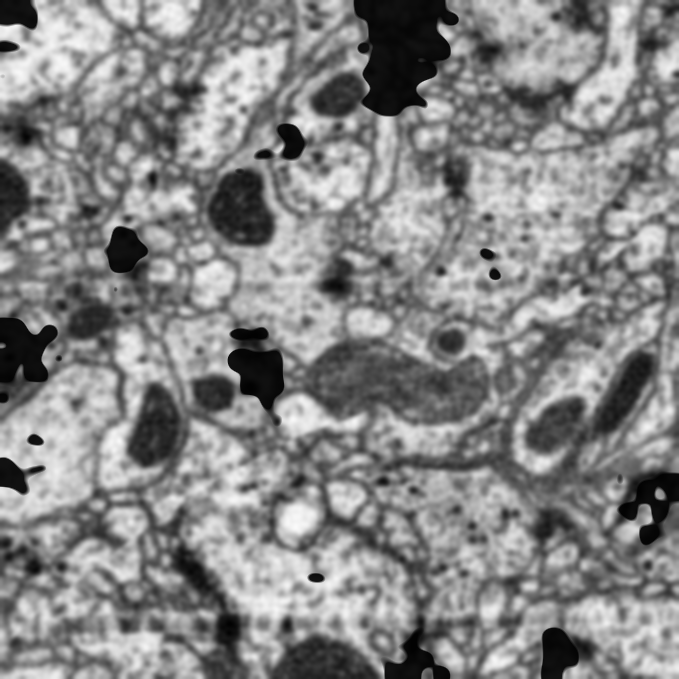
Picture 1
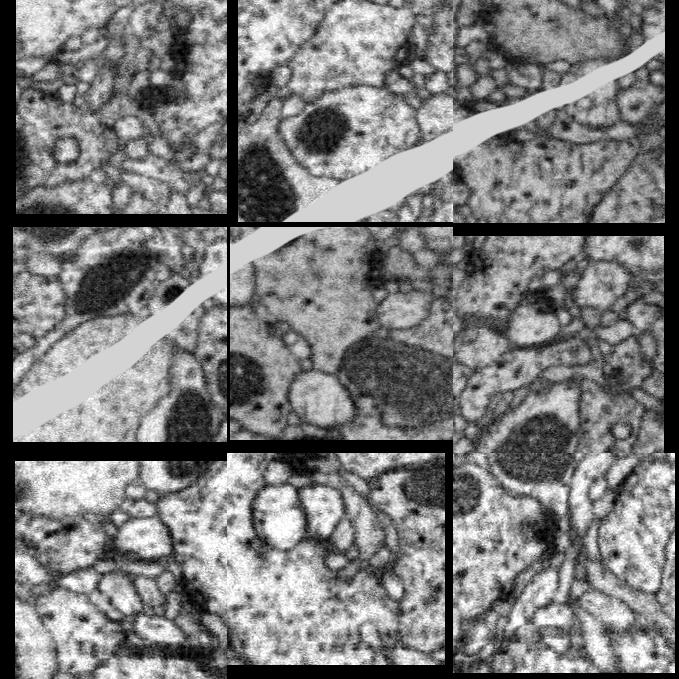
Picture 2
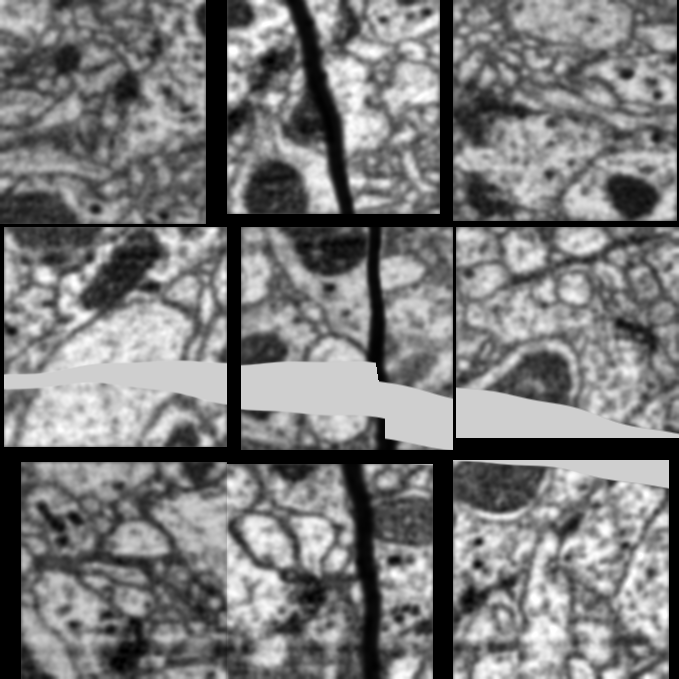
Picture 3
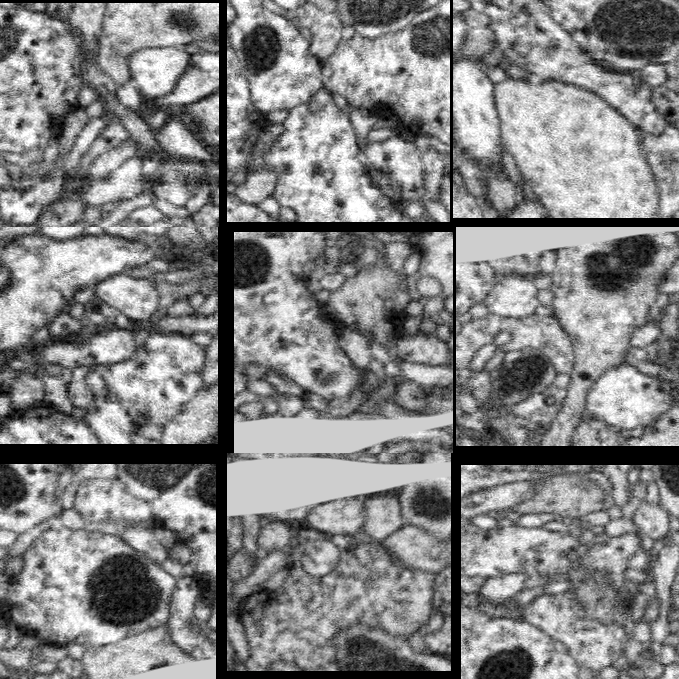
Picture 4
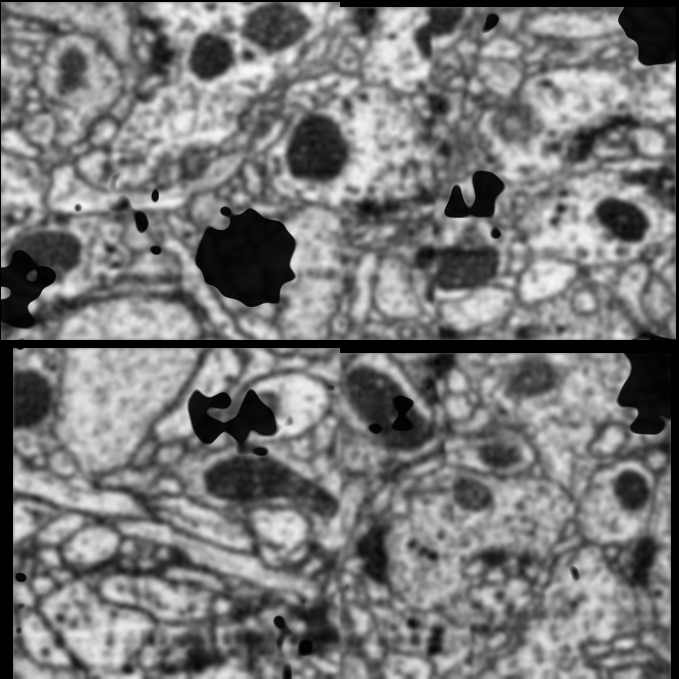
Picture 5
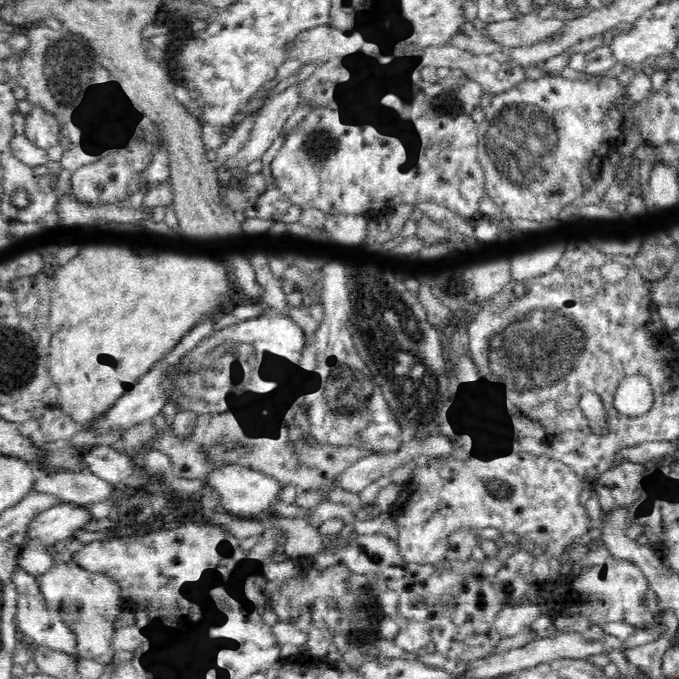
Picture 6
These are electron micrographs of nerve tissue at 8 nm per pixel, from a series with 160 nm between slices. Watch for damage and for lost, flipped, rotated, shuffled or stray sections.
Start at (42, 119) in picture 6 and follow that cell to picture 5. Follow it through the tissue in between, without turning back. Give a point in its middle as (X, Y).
(41, 131)

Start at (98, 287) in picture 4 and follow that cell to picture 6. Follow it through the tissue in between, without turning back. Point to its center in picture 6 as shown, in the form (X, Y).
(63, 522)

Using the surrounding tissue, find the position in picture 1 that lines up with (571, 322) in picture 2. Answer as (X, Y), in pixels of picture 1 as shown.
(595, 294)

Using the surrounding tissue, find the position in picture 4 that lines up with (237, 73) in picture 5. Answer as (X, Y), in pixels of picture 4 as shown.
(202, 500)

